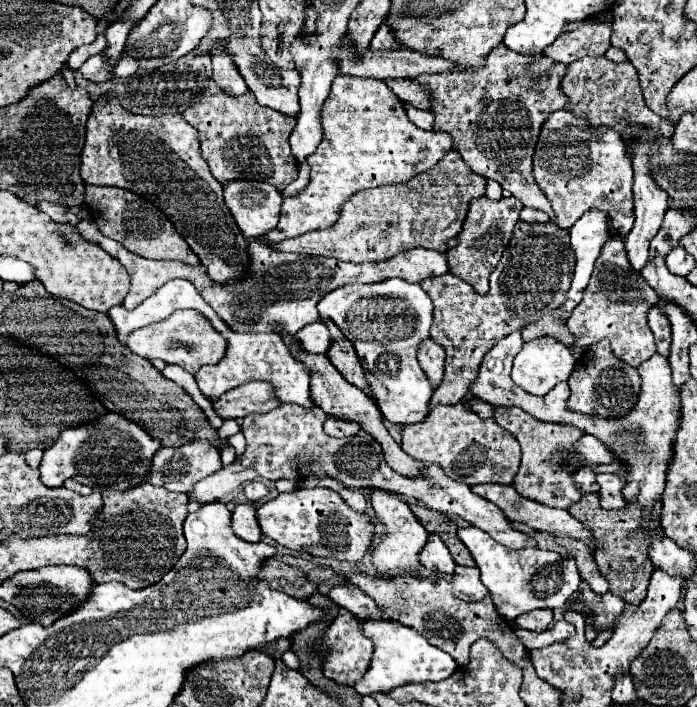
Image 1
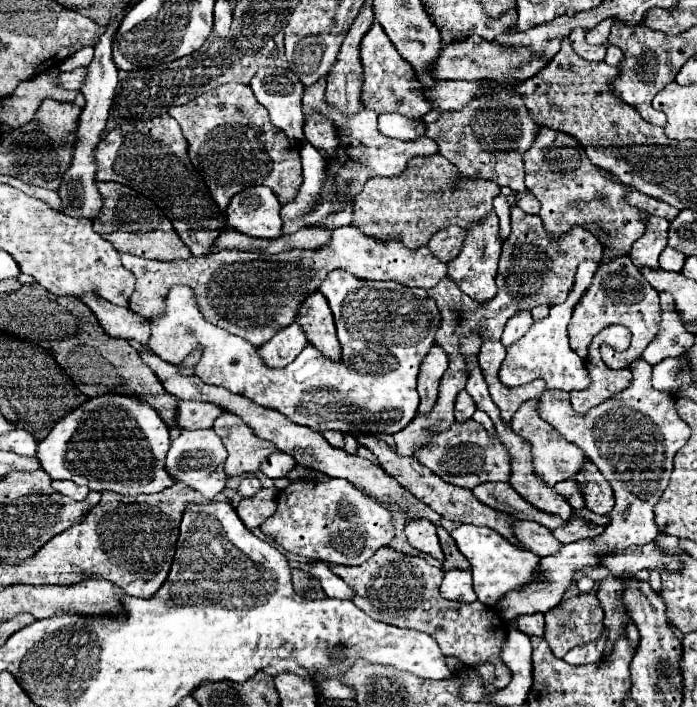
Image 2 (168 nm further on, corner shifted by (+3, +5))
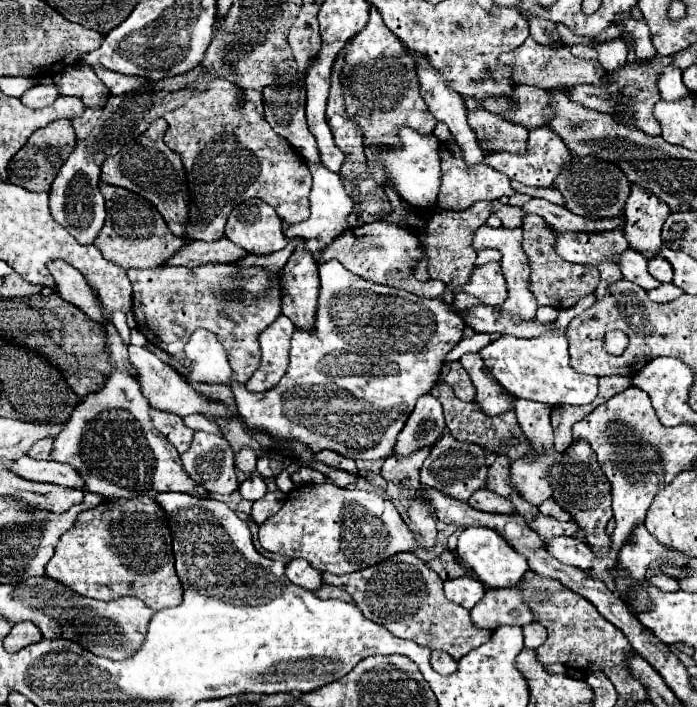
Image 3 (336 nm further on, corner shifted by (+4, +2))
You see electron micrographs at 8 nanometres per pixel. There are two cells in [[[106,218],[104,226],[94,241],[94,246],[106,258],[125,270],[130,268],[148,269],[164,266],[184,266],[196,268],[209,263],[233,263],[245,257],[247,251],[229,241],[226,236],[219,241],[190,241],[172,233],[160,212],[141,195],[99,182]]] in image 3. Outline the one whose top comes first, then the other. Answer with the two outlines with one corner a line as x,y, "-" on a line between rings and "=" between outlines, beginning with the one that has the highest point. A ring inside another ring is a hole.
99,182
99,188
105,202
106,218
93,245
107,261
125,270
148,269
163,265
164,261
183,248
185,238
170,231
158,209
145,197
104,182
=
226,236
219,241
186,240
183,248
164,261
164,266
196,268
209,263
233,263
245,257
247,251
229,241

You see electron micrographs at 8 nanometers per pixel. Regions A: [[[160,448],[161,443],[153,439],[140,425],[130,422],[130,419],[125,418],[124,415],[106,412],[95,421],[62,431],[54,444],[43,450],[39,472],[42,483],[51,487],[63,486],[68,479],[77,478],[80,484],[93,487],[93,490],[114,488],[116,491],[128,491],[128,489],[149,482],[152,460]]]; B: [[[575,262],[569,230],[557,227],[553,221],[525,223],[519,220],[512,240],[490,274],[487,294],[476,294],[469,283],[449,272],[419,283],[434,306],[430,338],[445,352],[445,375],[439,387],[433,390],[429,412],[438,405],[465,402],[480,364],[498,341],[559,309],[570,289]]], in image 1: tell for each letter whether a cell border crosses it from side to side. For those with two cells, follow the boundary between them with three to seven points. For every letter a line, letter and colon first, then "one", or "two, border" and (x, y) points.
A: one
B: one

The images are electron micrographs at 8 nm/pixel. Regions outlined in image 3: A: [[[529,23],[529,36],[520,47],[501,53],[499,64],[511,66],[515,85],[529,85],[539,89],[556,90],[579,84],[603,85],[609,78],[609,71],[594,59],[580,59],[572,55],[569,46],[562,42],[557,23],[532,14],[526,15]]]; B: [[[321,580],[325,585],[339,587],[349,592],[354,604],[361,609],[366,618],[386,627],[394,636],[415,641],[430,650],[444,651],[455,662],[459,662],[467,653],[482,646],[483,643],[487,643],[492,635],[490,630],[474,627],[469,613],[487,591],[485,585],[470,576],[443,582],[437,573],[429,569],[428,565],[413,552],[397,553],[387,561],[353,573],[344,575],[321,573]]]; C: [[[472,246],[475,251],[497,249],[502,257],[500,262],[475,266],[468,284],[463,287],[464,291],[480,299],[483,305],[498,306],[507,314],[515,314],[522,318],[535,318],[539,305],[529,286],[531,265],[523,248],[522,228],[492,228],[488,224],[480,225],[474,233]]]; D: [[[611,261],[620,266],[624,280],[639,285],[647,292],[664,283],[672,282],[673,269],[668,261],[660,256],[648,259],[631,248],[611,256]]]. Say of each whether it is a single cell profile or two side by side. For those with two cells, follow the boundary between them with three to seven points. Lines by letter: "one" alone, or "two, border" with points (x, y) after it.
A: two, border (529, 35), (537, 43), (551, 48), (560, 48), (566, 45)
B: two, border (443, 582), (442, 590), (444, 595), (449, 600), (460, 604), (468, 610)
C: two, border (499, 262), (508, 293), (501, 307)
D: two, border (648, 259), (647, 271), (661, 283)

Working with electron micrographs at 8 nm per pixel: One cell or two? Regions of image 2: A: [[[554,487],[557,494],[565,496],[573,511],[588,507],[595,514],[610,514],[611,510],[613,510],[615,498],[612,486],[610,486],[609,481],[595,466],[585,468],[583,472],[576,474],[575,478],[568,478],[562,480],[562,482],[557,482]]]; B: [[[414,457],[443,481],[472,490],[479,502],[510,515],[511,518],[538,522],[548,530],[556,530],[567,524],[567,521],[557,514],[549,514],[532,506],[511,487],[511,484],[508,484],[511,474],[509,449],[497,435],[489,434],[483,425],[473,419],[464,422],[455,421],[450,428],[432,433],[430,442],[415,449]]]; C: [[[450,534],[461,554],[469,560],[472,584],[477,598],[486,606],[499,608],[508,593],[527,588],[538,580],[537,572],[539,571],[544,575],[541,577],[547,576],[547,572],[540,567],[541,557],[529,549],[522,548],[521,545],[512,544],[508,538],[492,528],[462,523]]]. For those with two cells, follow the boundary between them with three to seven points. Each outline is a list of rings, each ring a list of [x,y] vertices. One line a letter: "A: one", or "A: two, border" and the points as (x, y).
A: two, border (575, 477), (581, 484), (581, 491), (584, 495), (586, 506)
B: two, border (507, 483), (504, 481), (485, 481), (475, 485), (472, 489)
C: one

